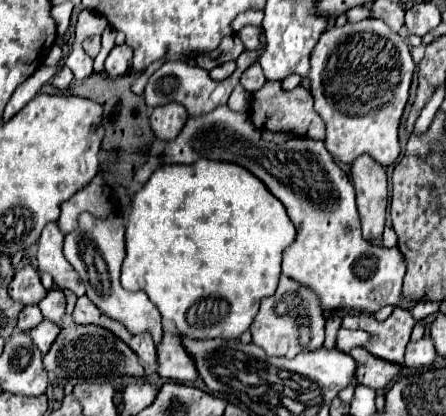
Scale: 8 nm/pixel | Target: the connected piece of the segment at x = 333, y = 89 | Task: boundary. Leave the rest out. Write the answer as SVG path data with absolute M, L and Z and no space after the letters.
M377 18L345 24L345 26L331 26L325 30L311 52L311 72L309 72L309 92L315 100L315 110L323 118L327 136L325 146L337 162L351 164L357 156L369 154L381 166L391 166L399 158L399 120L403 108L409 98L409 86L413 76L415 64L405 40L389 30L385 22Z

